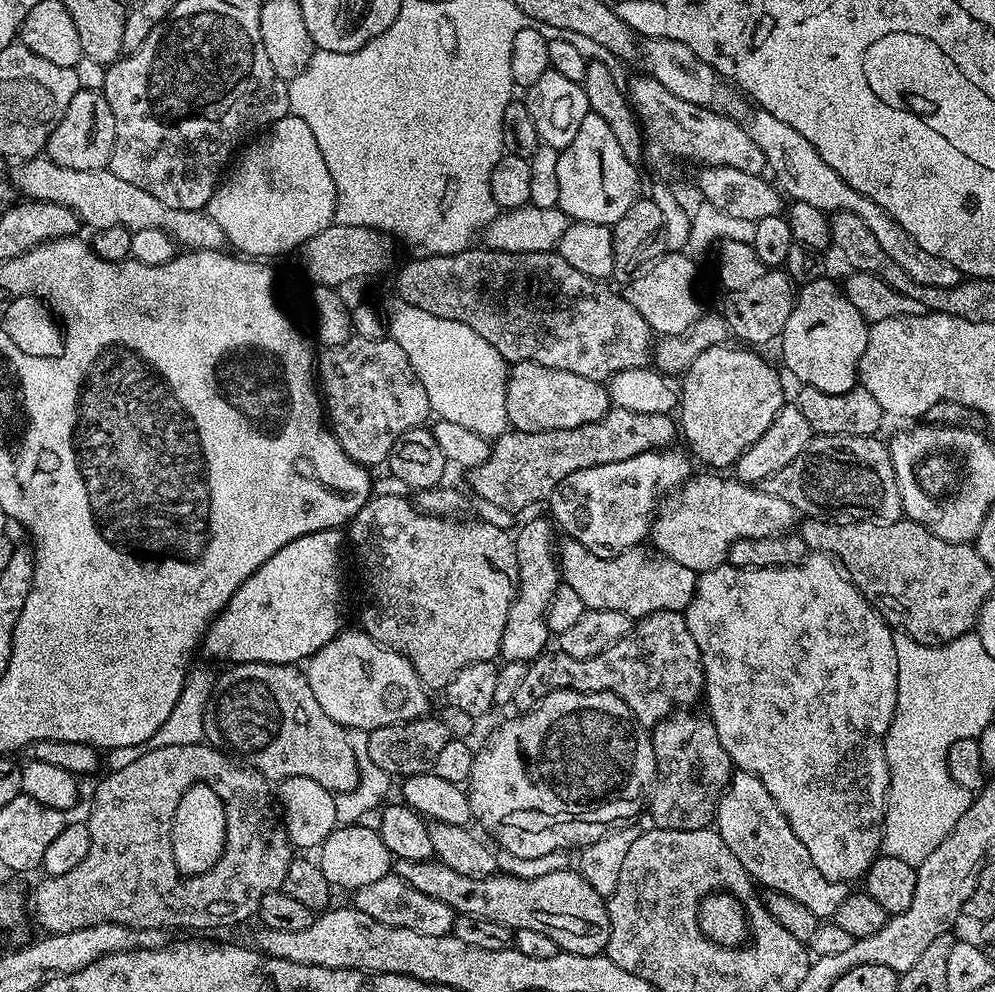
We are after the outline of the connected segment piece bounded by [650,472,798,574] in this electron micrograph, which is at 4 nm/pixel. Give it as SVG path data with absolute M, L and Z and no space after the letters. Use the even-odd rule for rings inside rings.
M705 472L695 473L681 485L676 500L672 501L664 510L663 508L653 519L650 529L650 542L657 551L680 566L694 570L697 574L708 572L710 569L719 568L725 563L730 546L742 538L760 538L766 536L778 536L797 523L796 508L790 502L778 498L774 494L766 494L756 486L748 485L729 476L724 478L722 474Z

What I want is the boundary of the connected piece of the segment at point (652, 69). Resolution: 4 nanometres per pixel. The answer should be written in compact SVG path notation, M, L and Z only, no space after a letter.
M648 38L642 44L642 60L647 75L653 76L674 98L682 98L682 102L697 104L703 108L709 108L712 112L719 112L721 116L728 116L738 124L743 124L745 130L750 134L750 138L763 152L767 169L773 172L773 179L779 191L791 201L807 202L810 206L815 206L831 214L833 212L852 213L861 218L867 229L873 234L890 258L907 277L919 285L930 290L938 288L953 288L961 282L962 274L956 267L951 266L944 259L938 258L934 254L927 253L918 246L902 227L888 214L882 206L874 202L873 199L866 198L850 186L837 171L831 170L826 162L822 161L822 156L811 146L804 135L794 130L792 126L787 126L786 122L781 122L774 118L766 109L757 107L756 113L751 116L748 113L749 101L735 87L729 86L724 77L718 75L706 62L699 60L686 46L677 40L658 40Z

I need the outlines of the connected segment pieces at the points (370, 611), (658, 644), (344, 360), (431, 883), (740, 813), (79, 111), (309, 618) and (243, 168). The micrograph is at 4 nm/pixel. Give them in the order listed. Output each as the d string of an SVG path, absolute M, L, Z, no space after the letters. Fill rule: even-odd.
M401 494L393 496L373 495L357 511L356 517L347 525L346 536L352 539L352 548L356 551L356 560L364 571L364 580L368 583L368 601L364 604L364 613L360 620L363 631L374 637L379 644L385 644L387 648L393 648L398 654L402 654L414 666L418 678L424 684L425 689L447 689L448 683L467 664L474 662L495 661L500 656L500 643L502 642L502 630L506 630L506 614L510 614L510 606L516 597L518 586L518 570L516 569L516 542L507 531L498 526L490 525L486 521L476 518L473 524L463 524L460 518L445 518L443 515L429 515L420 511L411 499L408 500Z
M652 612L649 616L637 619L628 635L612 644L602 654L594 658L570 658L559 650L545 650L528 664L526 678L518 685L518 694L514 694L512 704L517 713L529 712L542 697L558 690L578 690L579 692L613 692L635 714L636 721L645 726L654 726L659 720L669 716L681 700L681 705L692 706L696 699L701 699L704 691L704 667L694 642L694 634L686 626L683 615L678 612Z
M353 335L344 345L334 346L333 348L324 348L320 353L318 356L318 391L322 397L323 403L326 405L326 416L330 421L330 430L336 436L337 442L340 443L342 450L350 457L350 459L357 460L359 464L365 466L373 466L372 464L383 465L390 454L390 446L394 446L394 442L398 437L406 430L421 427L421 425L427 421L424 419L426 419L427 416L430 416L426 390L422 386L418 374L414 374L414 370L410 366L410 360L406 358L402 346L398 346L398 342L391 338L371 340L370 338L362 338L361 336Z
M438 859L430 860L396 860L394 864L395 875L405 880L410 886L414 886L414 890L422 890L422 894L430 894L430 898L438 898L438 902L446 902L446 906L450 906L453 912L457 914L467 914L473 918L483 918L485 920L495 920L496 923L504 925L509 930L518 928L529 928L530 930L538 930L538 934L546 934L546 938L550 938L556 943L557 949L570 954L582 954L583 956L598 956L607 949L608 939L610 938L610 914L608 913L608 905L605 897L598 894L598 890L594 890L594 886L590 886L590 882L586 882L586 878L582 878L579 871L565 870L563 872L555 872L554 874L542 874L542 878L534 878L527 880L526 878L518 878L517 876L506 876L503 874L493 874L490 876L482 876L473 878L466 874L458 874L458 870L450 870L450 866L446 866Z
M733 771L731 780L716 807L714 827L722 842L730 846L734 858L742 862L744 871L757 885L781 892L803 904L811 914L819 918L831 918L834 910L842 903L850 891L849 885L842 880L831 880L814 866L810 850L798 842L790 822L782 814L778 802L770 798L770 790L754 774Z
M81 90L74 94L63 116L51 125L46 137L46 155L58 166L70 166L70 170L98 170L108 168L108 159L114 142L114 114L110 106L94 90ZM93 132L104 132L104 140L92 138Z
M340 528L318 530L314 534L306 534L302 538L294 538L289 544L282 546L282 550L278 550L273 556L266 558L266 562L262 562L262 566L258 566L256 573L246 578L238 586L238 590L230 598L230 602L222 611L217 612L211 624L208 625L208 631L205 632L202 641L203 651L208 651L216 660L228 660L224 662L229 665L245 664L246 662L266 662L267 664L290 664L296 666L301 662L307 661L308 657L313 656L322 646L326 646L326 642L330 642L342 630L342 624L340 624L340 576L336 573L340 568L340 536L342 540Z
M289 114L275 120L247 147L239 153L236 169L216 185L206 209L209 218L222 230L225 241L233 244L237 253L248 258L276 256L290 248L297 249L334 223L334 180L310 126L302 118Z

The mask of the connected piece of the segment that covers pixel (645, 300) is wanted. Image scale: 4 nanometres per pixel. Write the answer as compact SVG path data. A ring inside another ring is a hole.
M668 252L657 258L644 269L633 271L628 284L622 288L622 295L646 318L653 333L660 336L681 336L689 332L700 321L700 296L696 293L696 264L680 252Z

